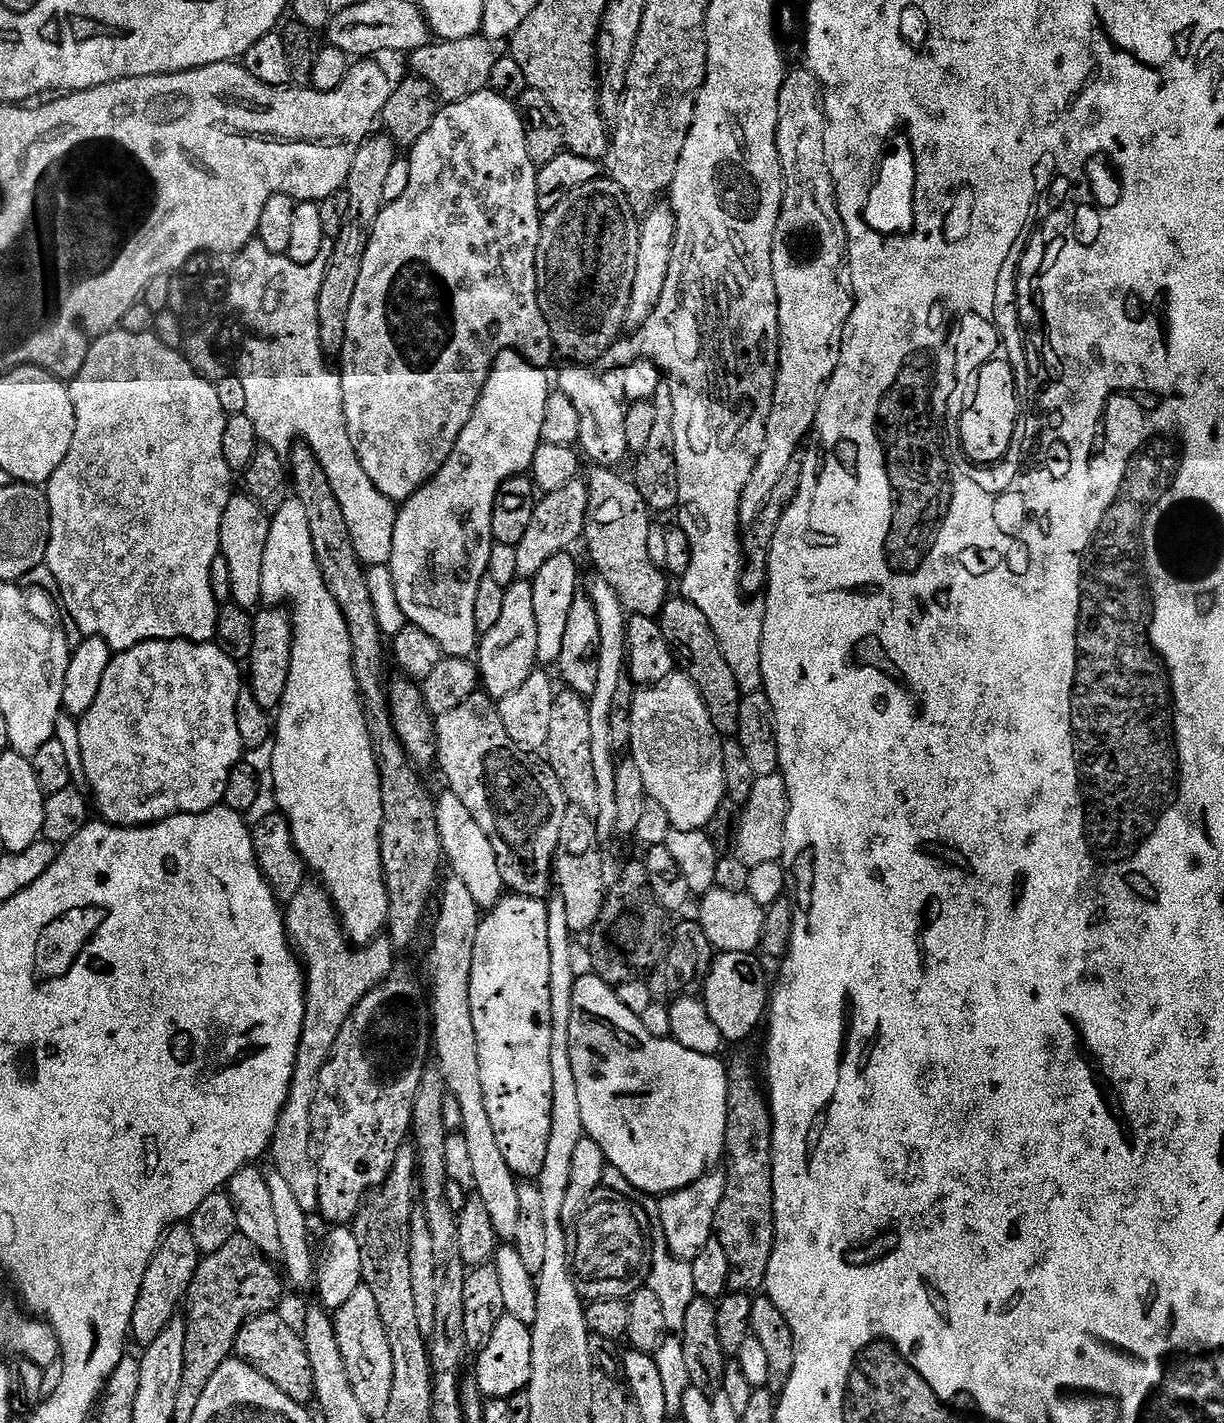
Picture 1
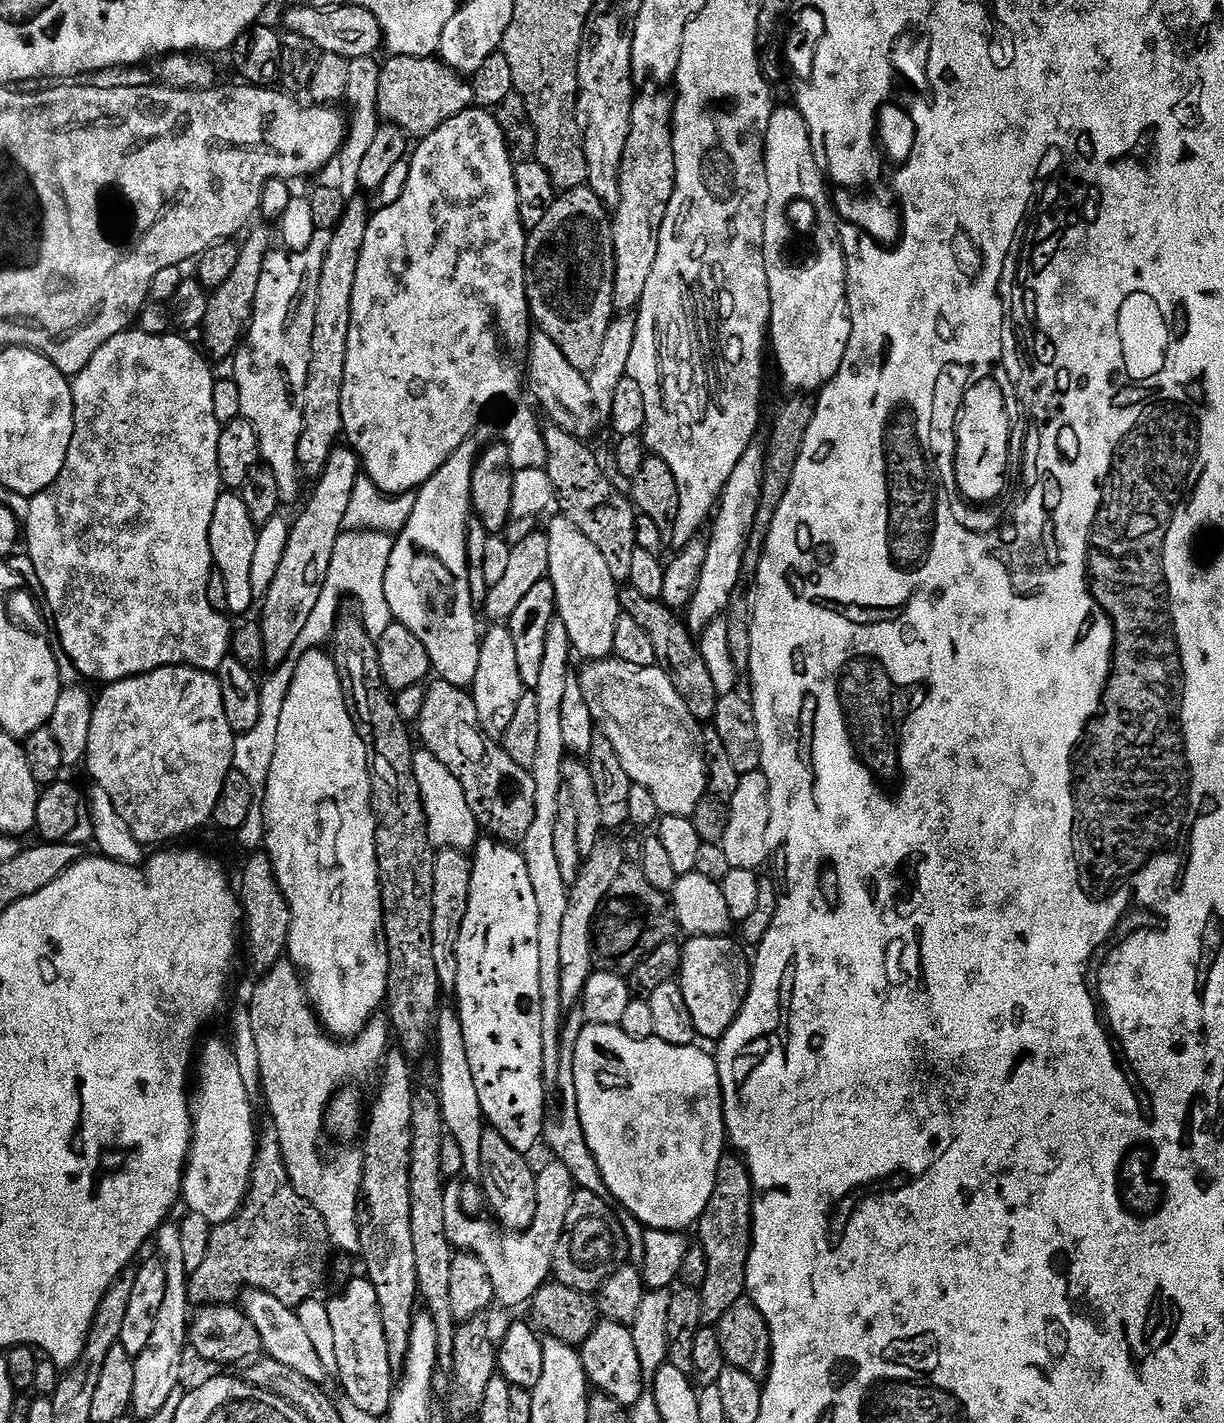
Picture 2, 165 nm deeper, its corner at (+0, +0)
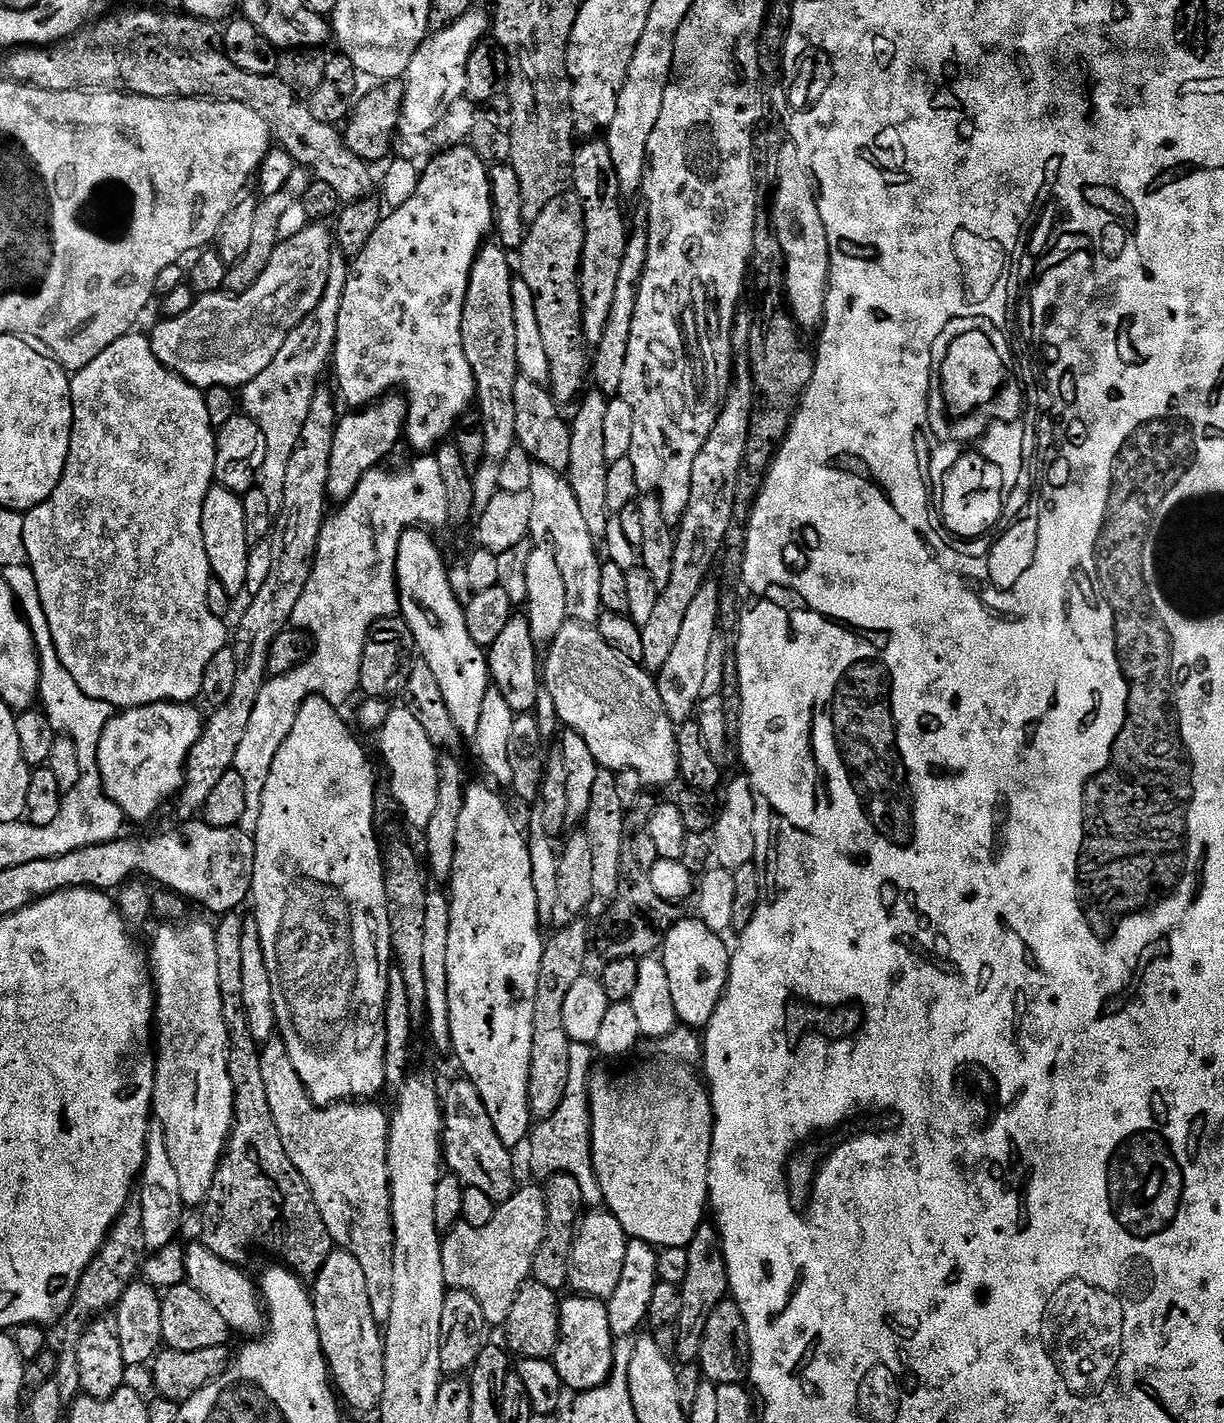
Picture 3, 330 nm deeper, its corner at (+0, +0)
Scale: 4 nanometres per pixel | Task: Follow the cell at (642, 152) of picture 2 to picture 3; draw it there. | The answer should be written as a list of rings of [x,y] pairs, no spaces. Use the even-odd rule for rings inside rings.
[[[640,230],[640,233],[629,235],[628,237],[628,245],[626,246],[626,258],[622,258],[622,271],[618,274],[618,286],[616,287],[614,293],[614,303],[610,306],[610,319],[606,322],[606,330],[602,334],[602,342],[598,345],[595,345],[594,355],[591,357],[590,364],[590,376],[594,381],[596,379],[595,387],[599,389],[599,391],[603,392],[605,396],[612,398],[619,393],[620,387],[622,386],[622,373],[626,371],[626,353],[630,350],[630,334],[632,333],[632,327],[634,326],[634,308],[636,303],[638,302],[638,292],[640,290],[640,279],[642,278],[642,274],[644,273],[644,267],[646,266],[646,262],[648,261],[648,234],[647,231]]]

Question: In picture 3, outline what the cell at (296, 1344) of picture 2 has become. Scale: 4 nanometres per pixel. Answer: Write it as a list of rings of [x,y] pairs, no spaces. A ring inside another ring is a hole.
[[[203,1242],[187,1245],[184,1257],[186,1258],[186,1280],[194,1290],[198,1290],[226,1318],[229,1329],[233,1333],[245,1332],[248,1338],[256,1338],[264,1328],[266,1321],[266,1305],[262,1293],[255,1279],[251,1280],[243,1271],[243,1267],[226,1262],[214,1254]]]

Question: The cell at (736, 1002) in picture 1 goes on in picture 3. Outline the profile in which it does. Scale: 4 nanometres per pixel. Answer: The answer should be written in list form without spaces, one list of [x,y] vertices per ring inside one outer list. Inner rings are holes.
[[[683,918],[669,930],[662,947],[662,959],[666,966],[666,978],[670,978],[670,998],[674,998],[674,1010],[677,1021],[683,1027],[703,1030],[708,1027],[710,1018],[718,1010],[718,1002],[728,985],[728,975],[732,965],[732,952],[724,945],[725,937],[721,933],[710,930],[700,919]]]

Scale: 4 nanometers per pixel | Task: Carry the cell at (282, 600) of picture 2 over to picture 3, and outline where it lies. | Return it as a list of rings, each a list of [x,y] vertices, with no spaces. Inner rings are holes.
[[[389,394],[380,397],[375,404],[369,404],[359,410],[341,415],[336,421],[336,433],[334,434],[334,450],[330,450],[330,478],[328,479],[328,494],[333,501],[343,502],[349,500],[358,490],[358,482],[366,478],[366,474],[377,471],[380,464],[396,448],[396,443],[402,440],[408,423],[408,401],[403,395]]]

